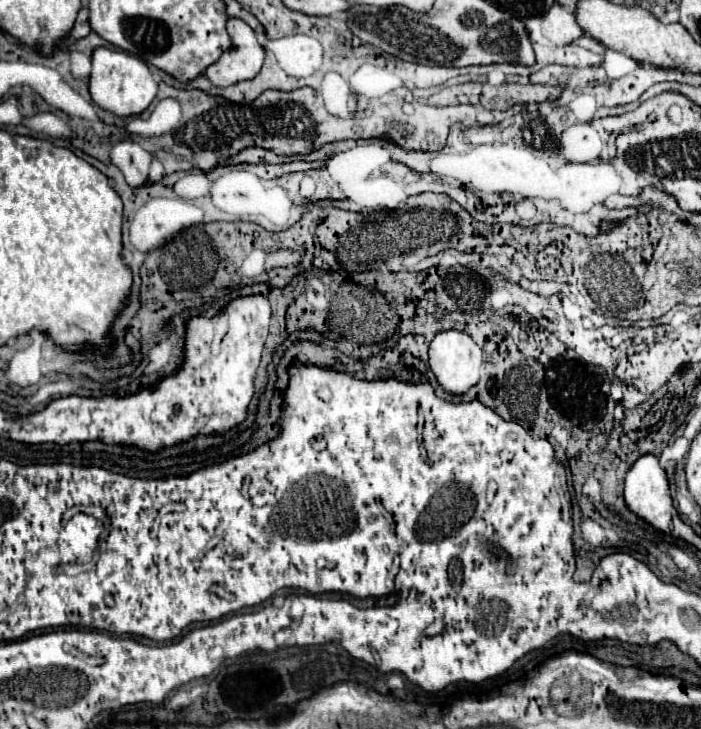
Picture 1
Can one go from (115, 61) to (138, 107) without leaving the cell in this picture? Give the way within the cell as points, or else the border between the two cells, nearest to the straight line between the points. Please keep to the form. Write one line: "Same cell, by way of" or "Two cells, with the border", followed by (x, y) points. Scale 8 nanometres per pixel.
Same cell, by way of (130, 65)

